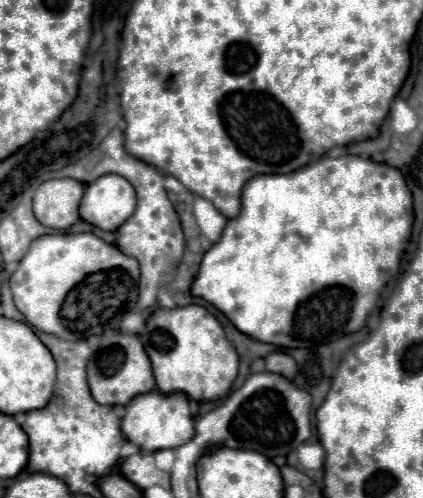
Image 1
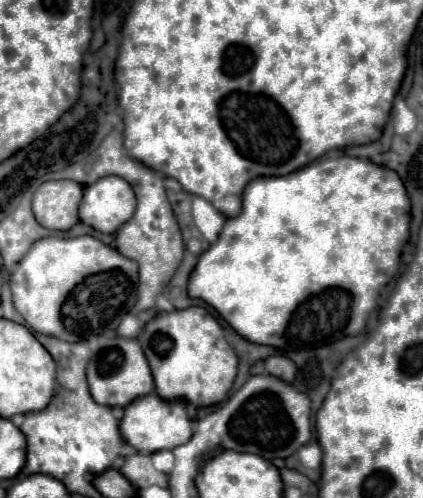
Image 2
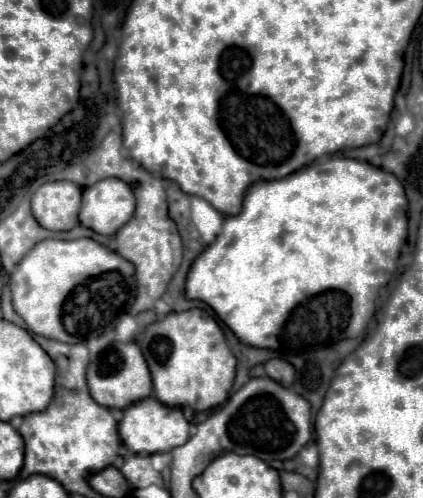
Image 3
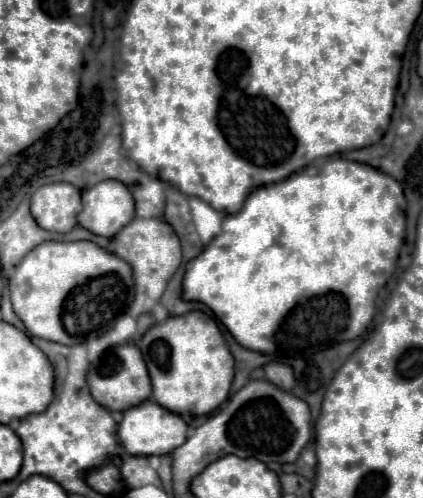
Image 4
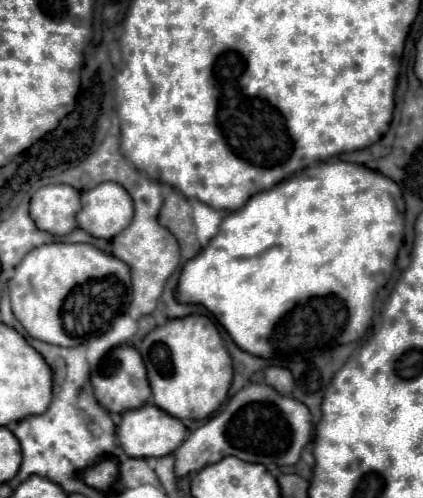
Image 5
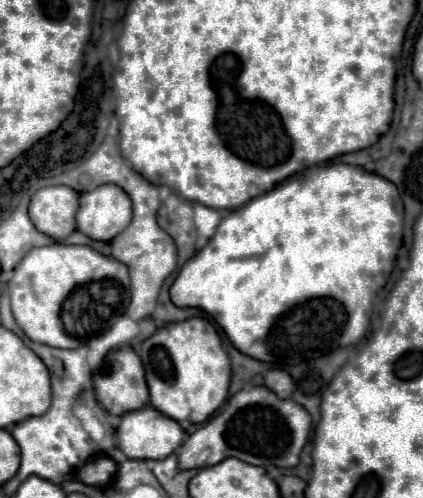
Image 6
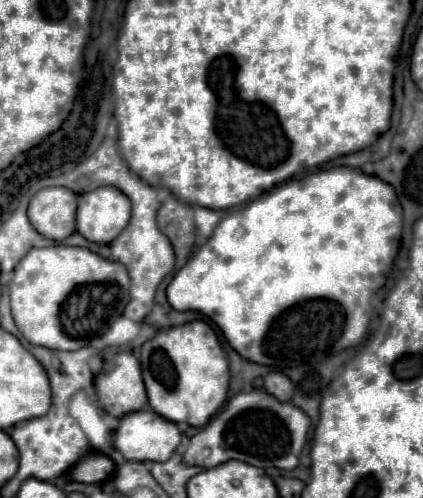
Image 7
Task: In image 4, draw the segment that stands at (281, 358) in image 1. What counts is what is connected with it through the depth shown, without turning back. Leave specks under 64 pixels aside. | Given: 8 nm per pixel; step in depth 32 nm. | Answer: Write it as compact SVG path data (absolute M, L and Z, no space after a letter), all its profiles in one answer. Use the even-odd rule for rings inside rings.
M270 362L270 364L264 366L264 372L266 372L266 380L270 384L276 384L276 388L280 388L284 392L292 390L292 386L294 386L294 374L292 374L290 366Z

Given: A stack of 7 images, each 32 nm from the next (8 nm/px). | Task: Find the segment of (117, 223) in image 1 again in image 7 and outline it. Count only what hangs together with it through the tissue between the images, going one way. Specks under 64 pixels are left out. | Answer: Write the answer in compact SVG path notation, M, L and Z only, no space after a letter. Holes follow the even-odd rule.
M112 186L78 196L76 230L90 242L110 244L130 220L130 200Z

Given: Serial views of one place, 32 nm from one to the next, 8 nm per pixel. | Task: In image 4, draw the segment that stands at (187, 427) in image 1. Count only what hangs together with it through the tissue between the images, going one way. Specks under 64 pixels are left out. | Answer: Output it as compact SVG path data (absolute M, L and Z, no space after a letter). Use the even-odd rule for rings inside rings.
M146 400L144 404L140 404L136 408L128 408L128 412L124 412L122 422L118 424L118 438L120 438L122 446L126 448L126 452L132 456L154 456L154 454L164 456L164 454L170 454L180 444L184 444L186 436L188 436L186 422L178 414L164 410L162 406L158 406L152 400Z

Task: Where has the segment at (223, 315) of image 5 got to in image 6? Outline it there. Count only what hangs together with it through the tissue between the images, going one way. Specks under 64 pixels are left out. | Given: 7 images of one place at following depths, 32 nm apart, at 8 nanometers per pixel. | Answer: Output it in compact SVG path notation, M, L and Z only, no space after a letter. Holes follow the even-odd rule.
M334 164L334 166L316 166L309 168L302 174L294 175L284 182L272 188L270 192L252 198L248 204L244 204L238 210L232 210L228 218L220 222L216 228L216 234L208 240L208 244L198 250L178 272L174 284L170 286L170 300L178 308L200 308L206 314L210 314L218 326L226 332L228 340L246 356L266 362L266 364L276 364L276 368L288 368L300 362L316 360L320 356L326 356L334 350L358 344L362 336L368 330L370 316L372 316L372 296L376 294L378 288L382 288L392 272L396 252L402 244L402 218L404 218L404 208L398 196L398 190L392 182L380 178L378 174L370 174L358 166L350 164Z

